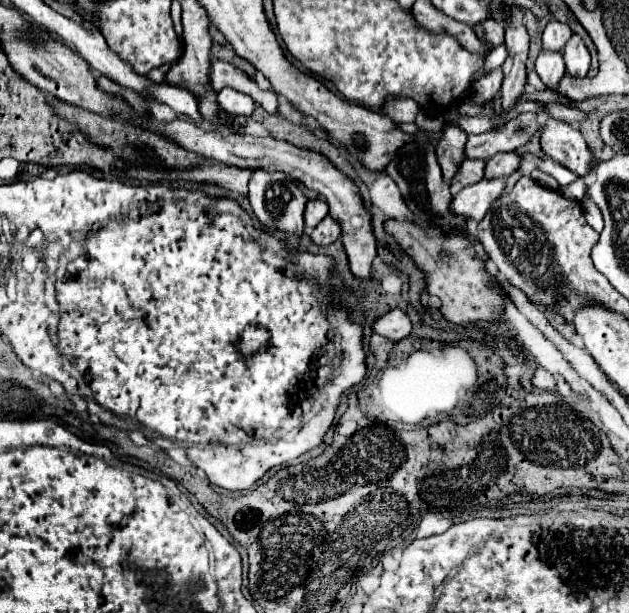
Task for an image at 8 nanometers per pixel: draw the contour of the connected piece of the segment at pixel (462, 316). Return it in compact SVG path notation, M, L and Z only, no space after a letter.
M387 219L383 223L385 233L395 237L399 247L411 257L411 261L423 271L425 275L425 291L433 297L441 299L441 315L455 325L467 325L467 323L495 323L497 319L503 319L505 303L509 301L509 295L505 295L503 287L491 279L491 273L487 269L487 263L483 263L483 249L479 239L475 237L475 243L467 239L467 235L443 235L439 227L427 227L427 223L417 221L399 221L399 219Z

